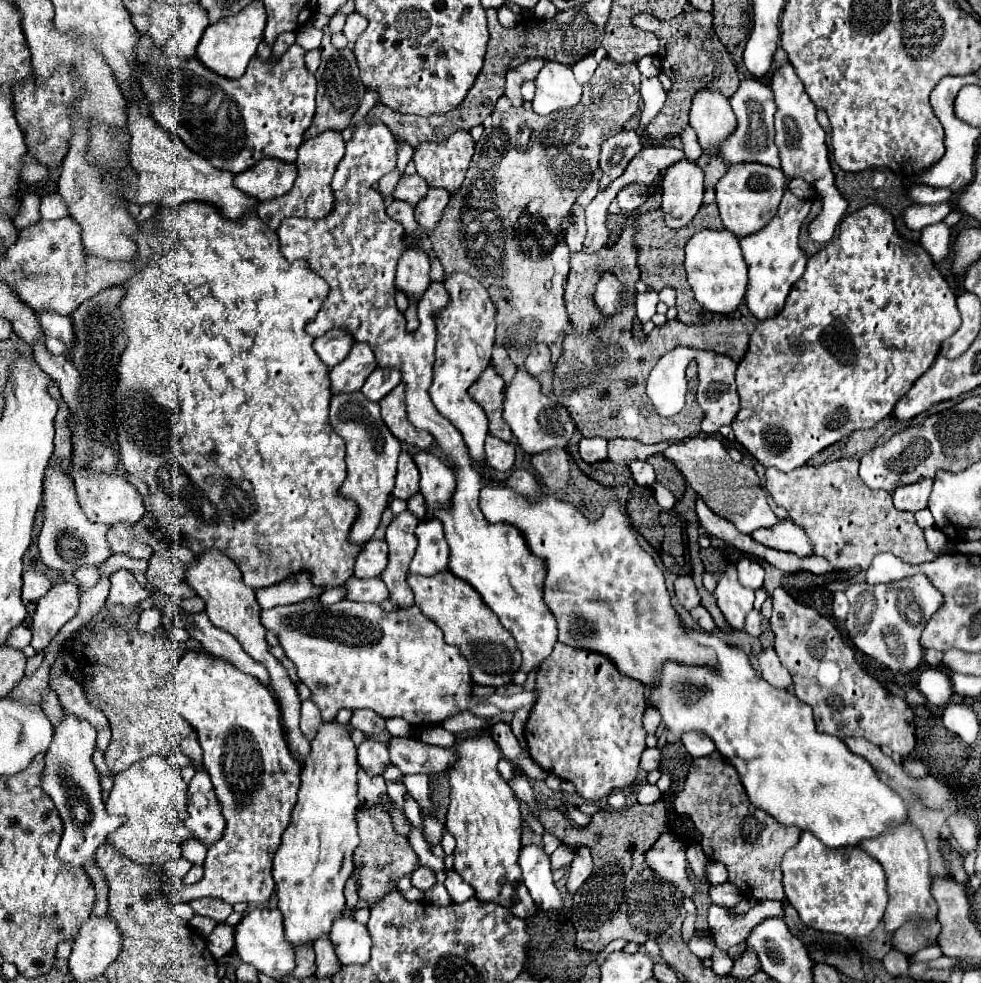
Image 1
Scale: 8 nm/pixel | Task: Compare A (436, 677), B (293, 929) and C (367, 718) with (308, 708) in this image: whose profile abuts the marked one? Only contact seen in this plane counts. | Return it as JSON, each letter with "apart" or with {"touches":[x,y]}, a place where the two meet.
{"A":{"touches":[318,707]},"B":{"touches":[317,730]},"C":"apart"}

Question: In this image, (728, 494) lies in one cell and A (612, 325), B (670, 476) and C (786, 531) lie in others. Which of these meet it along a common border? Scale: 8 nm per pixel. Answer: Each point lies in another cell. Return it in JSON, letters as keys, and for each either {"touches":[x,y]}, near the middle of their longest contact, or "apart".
{"A":{"touches":[683,438]},"B":{"touches":[675,467]},"C":{"touches":[764,527]}}

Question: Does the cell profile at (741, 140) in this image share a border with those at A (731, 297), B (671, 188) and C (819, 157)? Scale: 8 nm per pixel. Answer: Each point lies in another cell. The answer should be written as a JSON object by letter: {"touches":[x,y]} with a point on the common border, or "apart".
{"A":"apart","B":"apart","C":{"touches":[773,125]}}

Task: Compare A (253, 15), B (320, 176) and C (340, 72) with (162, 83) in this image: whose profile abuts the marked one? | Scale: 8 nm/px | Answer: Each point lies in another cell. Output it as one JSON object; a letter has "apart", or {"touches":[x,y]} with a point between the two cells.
{"A":{"touches":[224,76]},"B":{"touches":[297,150]},"C":{"touches":[315,106]}}

